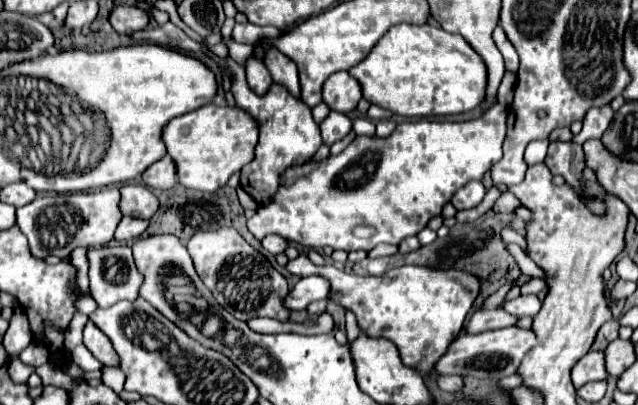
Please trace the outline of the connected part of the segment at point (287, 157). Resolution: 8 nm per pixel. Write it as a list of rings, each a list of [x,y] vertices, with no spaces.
[[[226,60],[228,68],[234,74],[234,84],[232,84],[232,92],[236,98],[236,104],[240,108],[244,108],[246,112],[250,112],[258,122],[260,122],[260,140],[256,146],[256,156],[254,160],[244,166],[242,170],[242,182],[240,186],[254,196],[254,200],[264,206],[266,202],[270,202],[270,196],[278,190],[280,184],[280,174],[296,164],[296,162],[306,162],[310,160],[316,150],[322,146],[322,136],[320,136],[320,128],[312,118],[312,110],[296,96],[288,94],[286,86],[280,86],[276,82],[272,82],[272,86],[268,88],[268,94],[258,96],[254,90],[250,90],[246,76],[244,76],[244,66],[236,64],[234,60]]]

